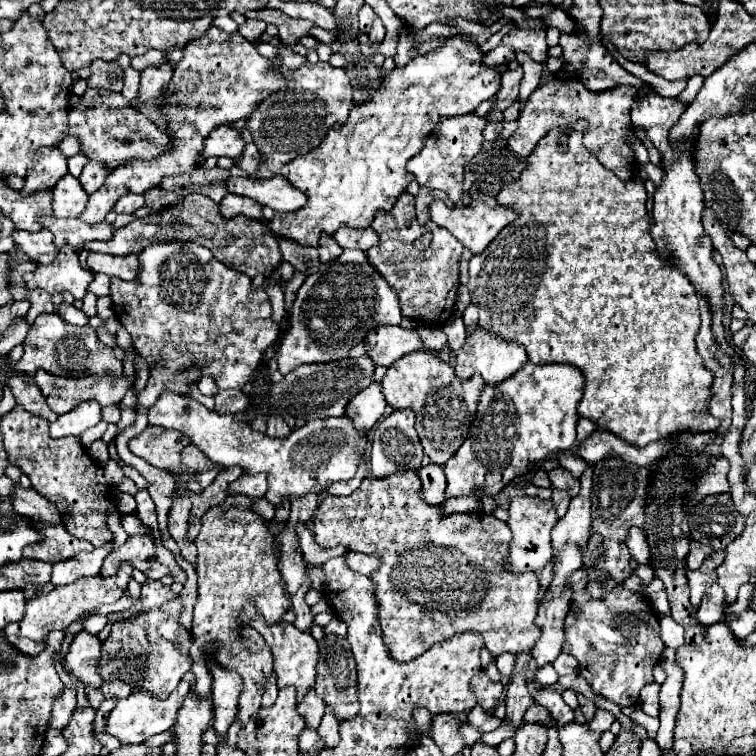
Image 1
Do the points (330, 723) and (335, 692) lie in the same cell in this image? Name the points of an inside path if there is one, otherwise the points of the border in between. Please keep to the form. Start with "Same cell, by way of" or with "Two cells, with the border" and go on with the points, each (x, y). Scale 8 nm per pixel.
Two cells, with the border (326, 706), (334, 708), (335, 714), (339, 717), (340, 721)

